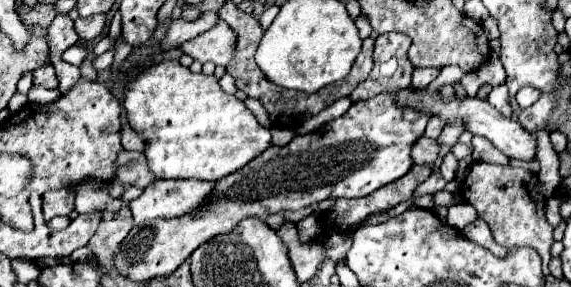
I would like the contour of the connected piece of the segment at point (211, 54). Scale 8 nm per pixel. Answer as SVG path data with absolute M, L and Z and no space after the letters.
M219 20L215 28L193 40L183 42L179 48L183 50L183 54L201 64L215 62L217 66L227 66L235 52L235 36L233 30L223 20Z

